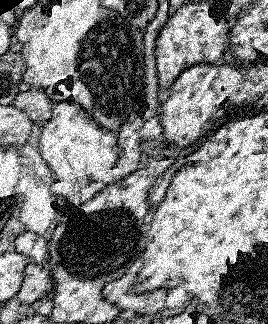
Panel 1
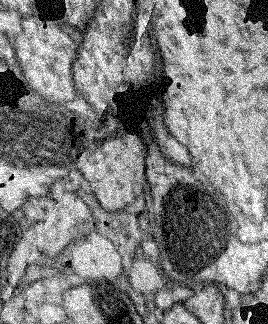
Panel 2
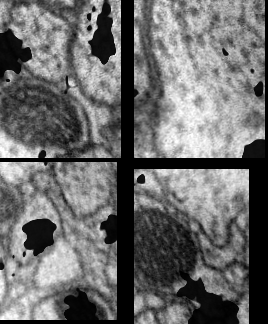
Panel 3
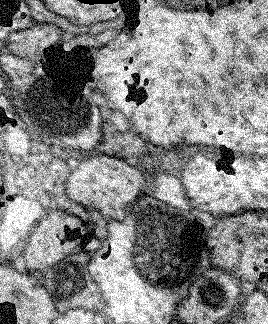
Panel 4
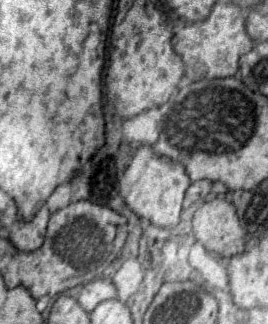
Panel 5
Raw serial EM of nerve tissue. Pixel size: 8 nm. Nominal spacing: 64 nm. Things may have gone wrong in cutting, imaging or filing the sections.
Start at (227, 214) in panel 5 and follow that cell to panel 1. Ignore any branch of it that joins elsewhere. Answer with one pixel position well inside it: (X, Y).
(7, 126)

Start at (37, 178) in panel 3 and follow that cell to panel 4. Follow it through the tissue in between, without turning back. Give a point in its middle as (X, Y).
(98, 223)

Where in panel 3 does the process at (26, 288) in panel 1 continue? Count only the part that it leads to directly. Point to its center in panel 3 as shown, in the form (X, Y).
(176, 322)

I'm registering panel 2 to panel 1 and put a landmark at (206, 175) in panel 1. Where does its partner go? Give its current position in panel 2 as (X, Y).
(178, 101)

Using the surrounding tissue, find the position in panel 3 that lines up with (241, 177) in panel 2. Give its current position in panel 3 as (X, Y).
(206, 204)

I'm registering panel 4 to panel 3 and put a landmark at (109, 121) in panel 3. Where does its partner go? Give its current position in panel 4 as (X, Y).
(168, 181)

